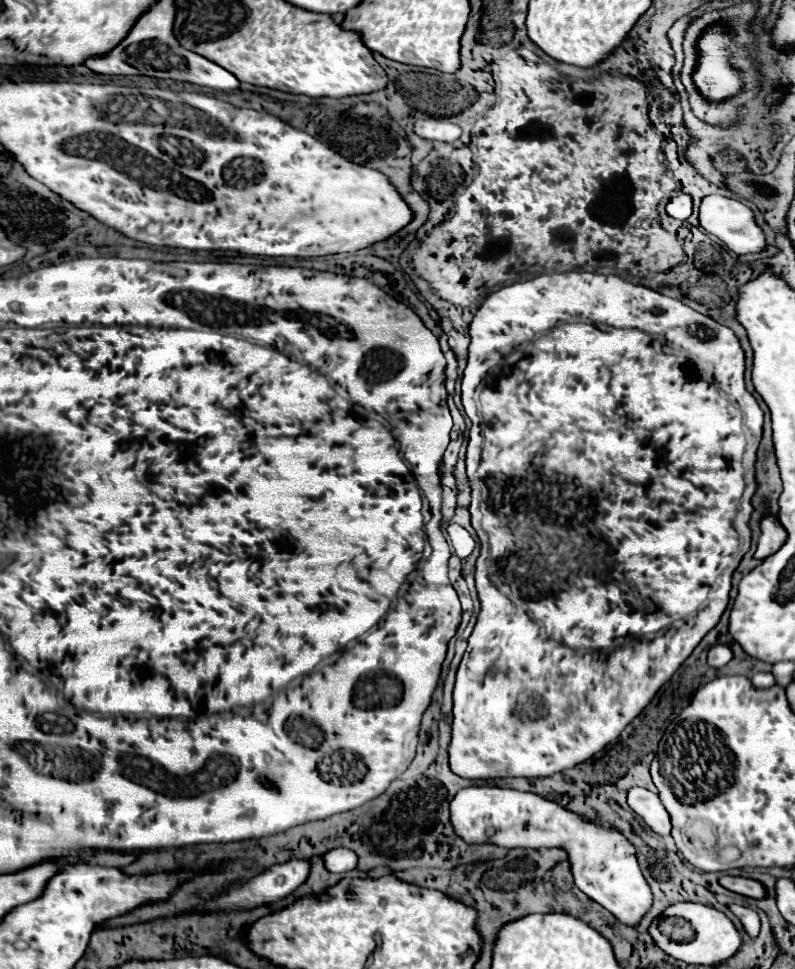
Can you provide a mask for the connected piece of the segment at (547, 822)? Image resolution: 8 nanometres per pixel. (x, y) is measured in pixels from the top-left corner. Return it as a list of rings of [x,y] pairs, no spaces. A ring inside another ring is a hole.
[[[469,786],[457,792],[455,800],[449,806],[449,818],[453,824],[453,830],[457,836],[461,836],[467,844],[497,844],[503,848],[551,848],[561,846],[567,850],[571,872],[575,878],[575,886],[585,892],[589,898],[599,902],[603,908],[607,908],[619,922],[625,926],[637,926],[641,918],[651,910],[653,906],[653,894],[647,884],[647,880],[641,874],[641,868],[635,858],[635,848],[631,842],[613,828],[601,828],[589,820],[579,818],[573,812],[567,812],[559,804],[551,800],[543,800],[537,794],[531,792],[519,792],[519,790],[505,790],[505,788],[489,788],[489,786]]]

